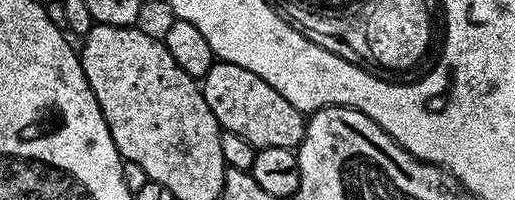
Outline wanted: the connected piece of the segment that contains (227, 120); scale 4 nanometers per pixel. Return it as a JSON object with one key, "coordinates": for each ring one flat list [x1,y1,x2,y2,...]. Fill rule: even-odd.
{"coordinates":[[214,62,203,78,203,91,207,106,211,106,211,114,215,114,222,129,239,134,256,149,271,146,296,149,305,137,306,117,302,112,291,106,279,90,267,86,259,74,251,74,243,66]]}

